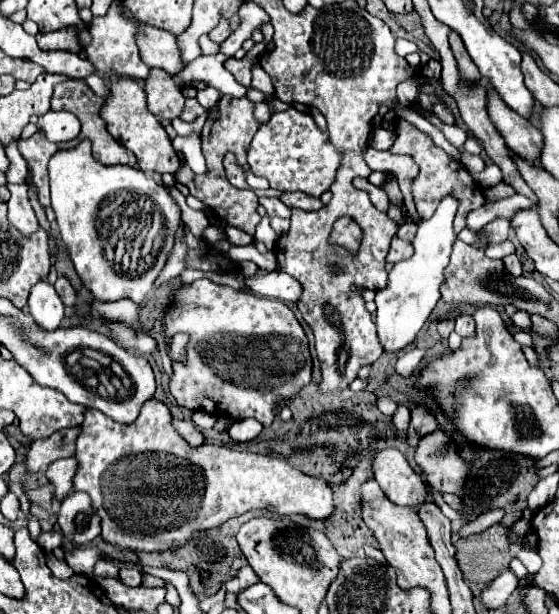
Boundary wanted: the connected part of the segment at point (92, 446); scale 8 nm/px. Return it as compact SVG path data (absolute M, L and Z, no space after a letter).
M148 399L140 409L138 419L132 423L118 423L96 409L86 409L76 439L74 459L78 461L72 479L74 491L90 495L92 509L100 517L102 541L134 553L176 551L188 543L194 533L220 527L228 519L240 517L252 509L268 509L278 515L302 513L312 519L326 519L334 511L332 489L328 483L304 475L280 457L234 451L224 445L190 447L174 429L168 407L156 399Z

